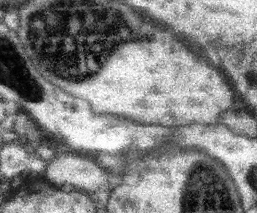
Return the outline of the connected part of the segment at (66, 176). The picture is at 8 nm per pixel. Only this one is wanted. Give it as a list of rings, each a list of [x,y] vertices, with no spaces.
[[[55,154],[42,176],[46,184],[55,187],[70,184],[73,188],[90,194],[109,186],[109,170],[85,154]]]

